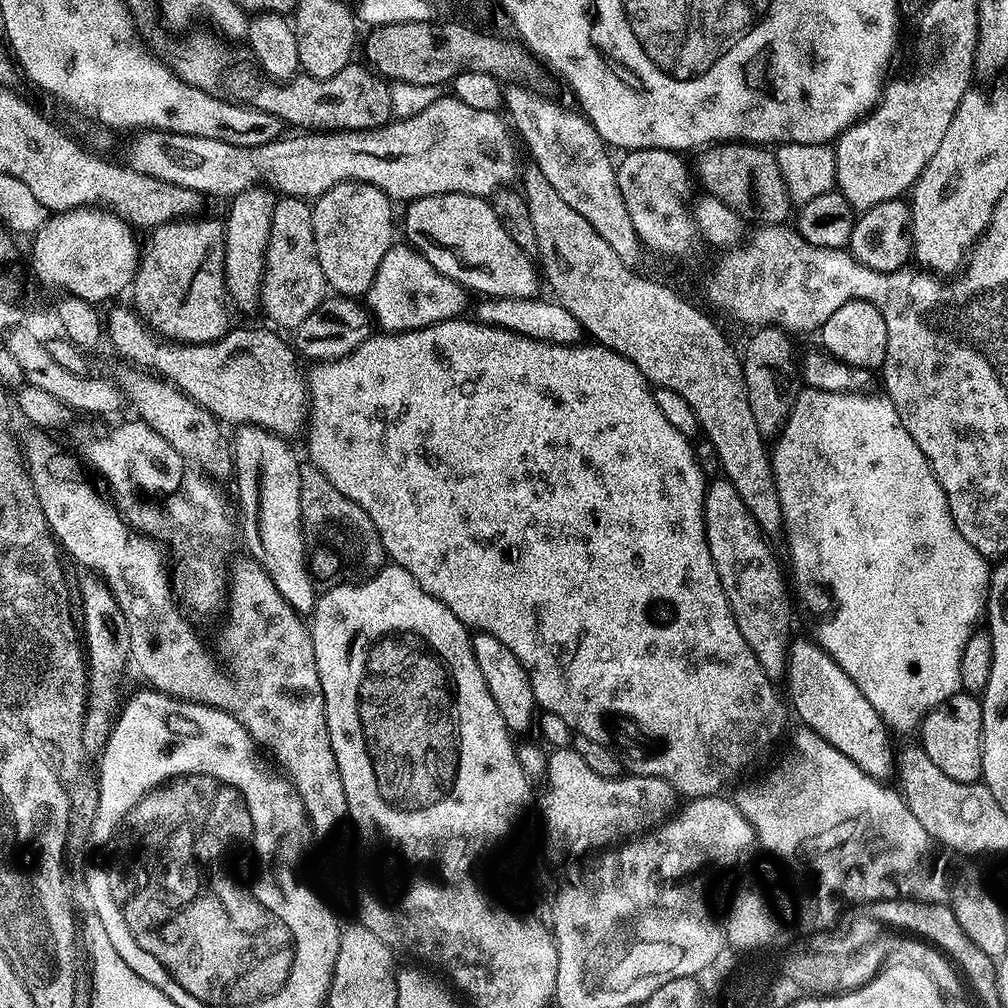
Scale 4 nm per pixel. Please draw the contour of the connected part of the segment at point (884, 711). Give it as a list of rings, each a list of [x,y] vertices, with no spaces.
[[[805,387],[801,391],[800,396],[794,402],[792,413],[785,420],[783,428],[779,429],[778,435],[775,437],[776,448],[771,449],[772,469],[774,470],[774,478],[778,486],[778,498],[782,502],[782,514],[784,515],[784,530],[786,533],[786,541],[788,540],[788,552],[792,555],[792,568],[796,571],[796,584],[800,587],[800,594],[808,603],[808,608],[814,615],[820,619],[820,625],[814,633],[815,639],[820,647],[824,648],[834,658],[834,662],[838,662],[838,666],[842,666],[842,670],[846,670],[846,674],[850,674],[850,678],[858,686],[858,690],[862,690],[862,694],[866,694],[866,702],[870,702],[870,706],[874,706],[874,710],[878,710],[878,714],[886,725],[891,729],[898,728],[902,732],[919,729],[920,721],[924,719],[929,708],[938,706],[946,698],[950,698],[955,692],[961,691],[960,686],[960,667],[962,666],[962,650],[966,646],[966,642],[972,637],[976,624],[981,623],[982,617],[986,612],[988,603],[988,577],[990,575],[989,561],[979,552],[974,550],[974,546],[970,546],[970,542],[966,542],[966,538],[962,538],[962,534],[954,526],[954,518],[950,514],[950,506],[946,494],[942,490],[942,486],[938,482],[938,478],[934,474],[934,470],[930,466],[930,462],[926,458],[926,454],[922,454],[922,450],[918,450],[918,442],[914,442],[914,438],[910,438],[910,434],[906,430],[906,426],[902,426],[902,418],[898,418],[898,410],[892,405],[885,395],[880,394],[850,394],[849,392],[823,392],[817,388]]]

